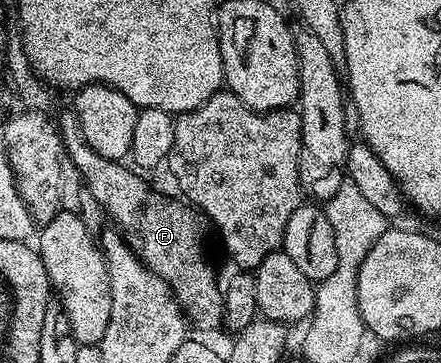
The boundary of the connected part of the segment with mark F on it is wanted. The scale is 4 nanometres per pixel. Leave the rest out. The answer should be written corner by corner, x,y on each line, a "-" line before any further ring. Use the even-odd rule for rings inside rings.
66,107
61,118
56,118
55,124
61,134
63,153
68,164
70,161
81,172
90,195
109,212
110,219
118,225
114,226
120,230
142,263
166,281
186,318
201,329
220,330
225,316
225,299
222,286
219,281
217,285
217,277
205,258
205,241
201,238
198,214
180,200
172,201
169,197
152,193
145,186
141,178
144,176
140,172
134,171
128,164
107,159
92,149
83,140
76,109

